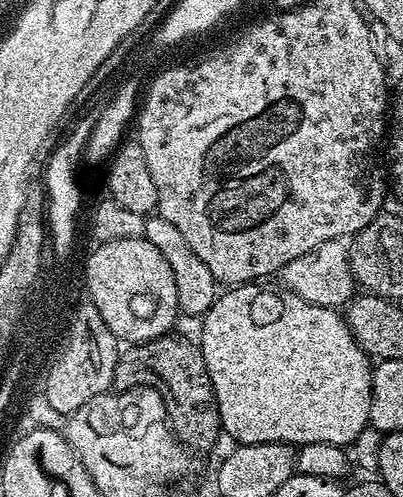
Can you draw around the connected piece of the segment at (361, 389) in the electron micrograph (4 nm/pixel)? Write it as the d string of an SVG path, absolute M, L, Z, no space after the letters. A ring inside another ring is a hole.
M261 282L239 284L222 291L217 301L206 310L201 324L201 340L199 347L203 354L203 362L207 366L207 374L211 378L211 386L215 390L217 409L221 419L221 427L226 437L240 444L253 443L285 443L292 446L310 444L311 442L327 442L349 446L349 443L360 434L364 428L370 427L371 414L371 382L373 381L373 364L370 357L355 342L349 327L345 325L344 315L336 308L315 306L311 302L303 302L294 292L286 292L280 287L264 288Z

